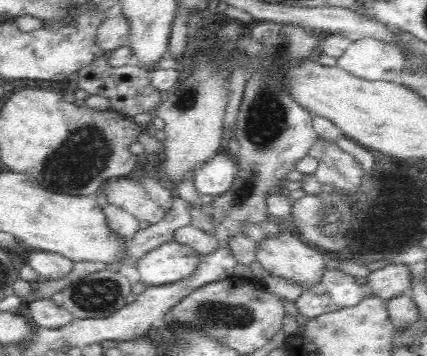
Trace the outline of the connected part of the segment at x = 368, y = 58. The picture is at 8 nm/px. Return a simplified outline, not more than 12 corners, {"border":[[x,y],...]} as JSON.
{"border":[[354,40],[336,60],[364,80],[396,80],[405,66],[393,44]]}

